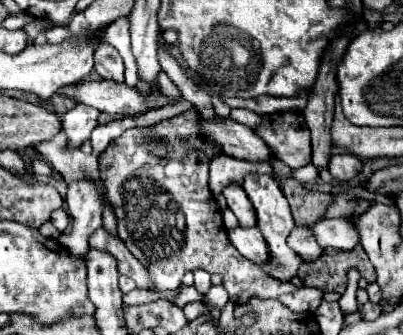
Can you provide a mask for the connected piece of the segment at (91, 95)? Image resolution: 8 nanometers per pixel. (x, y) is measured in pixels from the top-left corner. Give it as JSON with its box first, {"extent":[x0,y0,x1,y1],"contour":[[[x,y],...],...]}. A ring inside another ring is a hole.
{"extent":[58,81,170,115],"contour":[[[82,81],[74,85],[64,85],[58,89],[58,95],[110,115],[138,115],[170,103],[170,99],[166,99],[164,95],[146,95],[146,99],[142,99],[138,89],[132,89],[126,83],[118,85],[114,81]]]}

